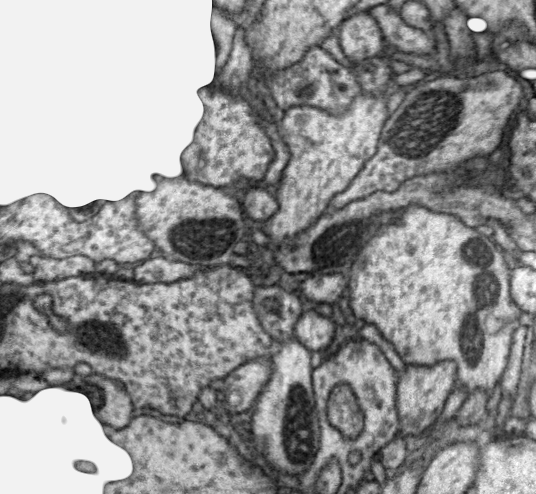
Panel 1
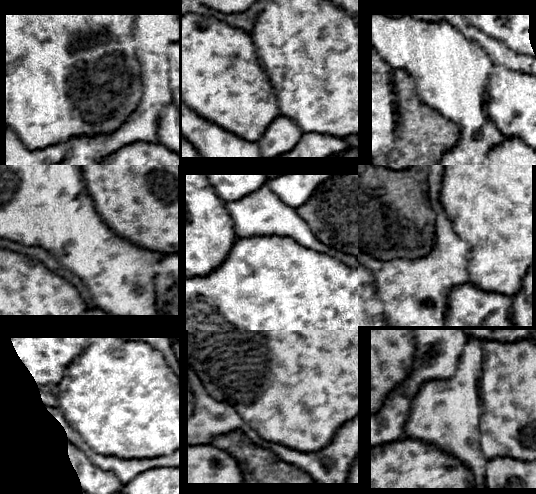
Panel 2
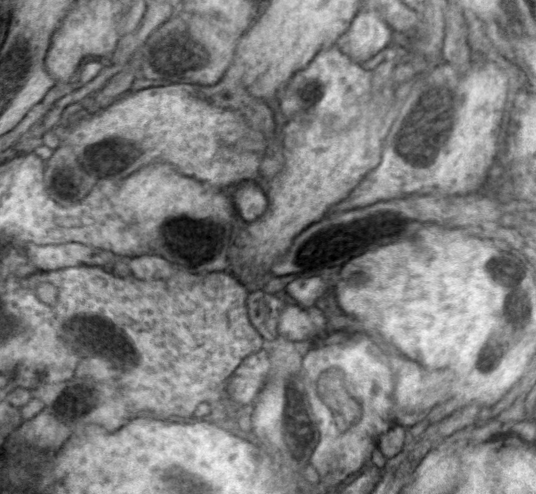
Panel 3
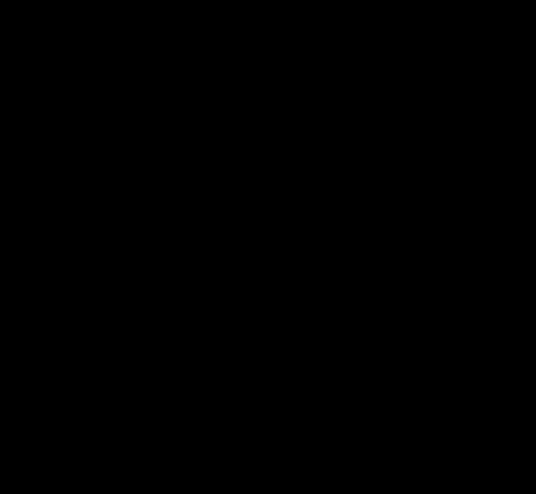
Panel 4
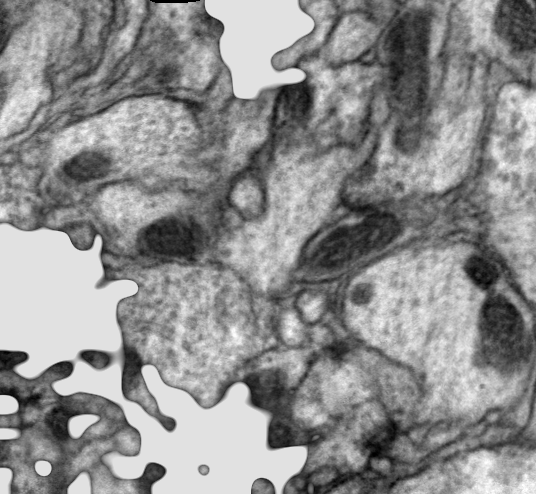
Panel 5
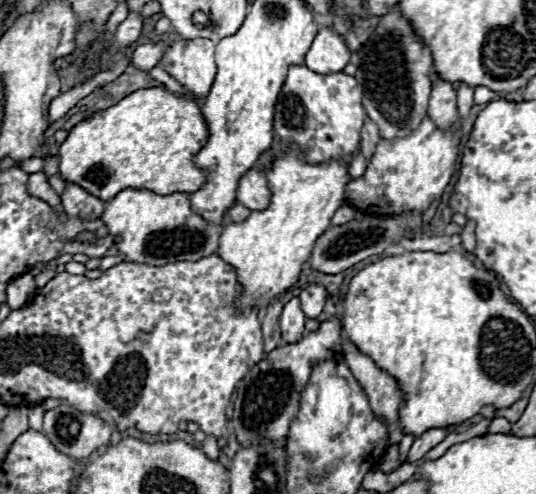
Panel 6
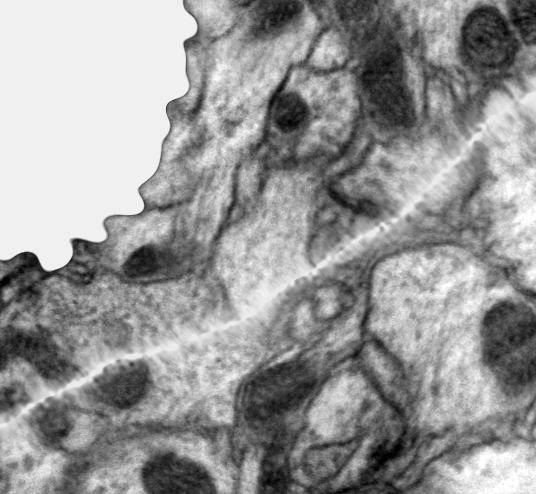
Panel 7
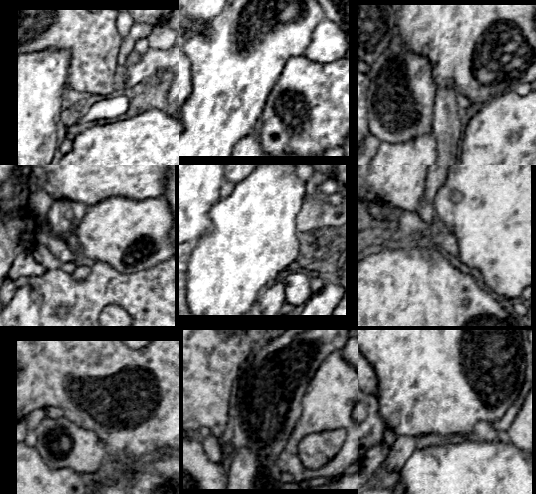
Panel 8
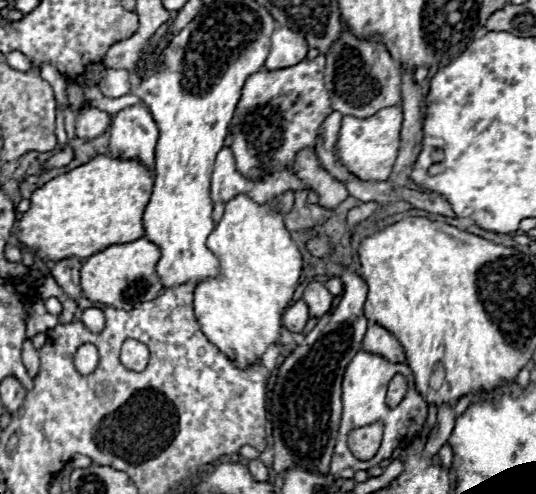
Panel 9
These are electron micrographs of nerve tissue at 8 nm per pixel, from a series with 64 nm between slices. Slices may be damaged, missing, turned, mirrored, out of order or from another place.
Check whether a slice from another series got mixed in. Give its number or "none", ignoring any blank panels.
2

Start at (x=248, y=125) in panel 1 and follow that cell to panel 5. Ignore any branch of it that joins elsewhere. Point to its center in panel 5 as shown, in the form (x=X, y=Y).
(x=142, y=138)

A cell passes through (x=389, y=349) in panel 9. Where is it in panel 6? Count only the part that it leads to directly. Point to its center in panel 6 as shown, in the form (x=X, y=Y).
(x=385, y=399)

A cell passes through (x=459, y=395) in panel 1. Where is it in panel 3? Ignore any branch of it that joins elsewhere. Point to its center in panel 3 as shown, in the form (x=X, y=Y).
(x=438, y=413)

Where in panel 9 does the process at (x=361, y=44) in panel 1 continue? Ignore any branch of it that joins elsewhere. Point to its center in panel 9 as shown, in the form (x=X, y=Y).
(x=288, y=49)

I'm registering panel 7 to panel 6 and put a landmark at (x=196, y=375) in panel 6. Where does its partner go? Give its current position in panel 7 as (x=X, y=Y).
(x=197, y=374)

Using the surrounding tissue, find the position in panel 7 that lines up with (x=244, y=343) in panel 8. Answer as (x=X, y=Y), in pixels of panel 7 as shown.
(x=249, y=356)

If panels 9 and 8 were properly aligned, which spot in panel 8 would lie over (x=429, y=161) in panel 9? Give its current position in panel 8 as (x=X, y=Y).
(x=446, y=200)

